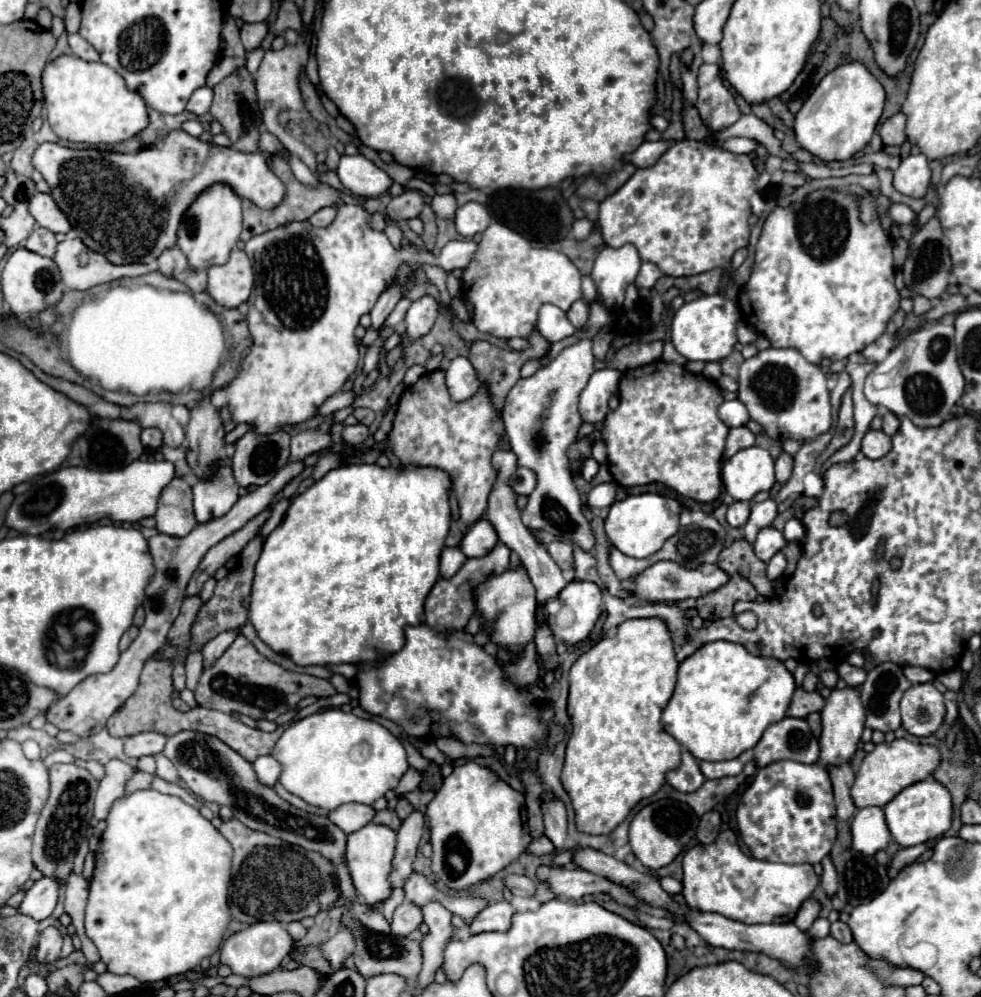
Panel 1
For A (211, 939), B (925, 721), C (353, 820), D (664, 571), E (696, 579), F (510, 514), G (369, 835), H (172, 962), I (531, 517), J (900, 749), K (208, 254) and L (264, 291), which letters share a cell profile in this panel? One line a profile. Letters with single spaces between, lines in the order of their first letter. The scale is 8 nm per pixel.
A H
B
C
D E
F
G
I
J
K
L

